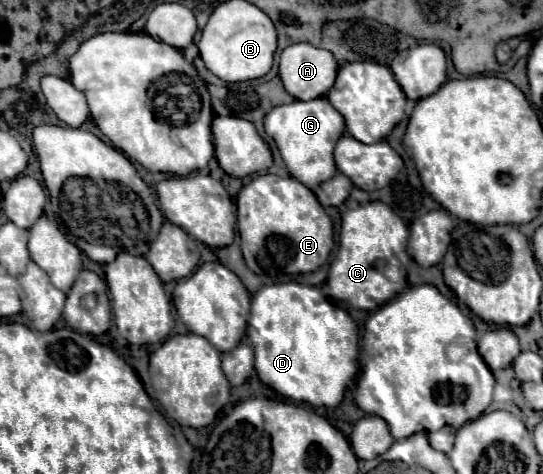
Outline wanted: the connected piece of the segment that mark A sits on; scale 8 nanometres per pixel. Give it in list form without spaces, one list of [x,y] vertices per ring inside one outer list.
[[[295,43],[295,45],[289,45],[281,53],[279,77],[281,77],[287,93],[291,93],[299,101],[325,97],[329,93],[329,89],[333,87],[333,83],[335,83],[335,77],[337,77],[337,61],[335,61],[333,53],[329,53],[327,49],[313,47],[309,43]]]

